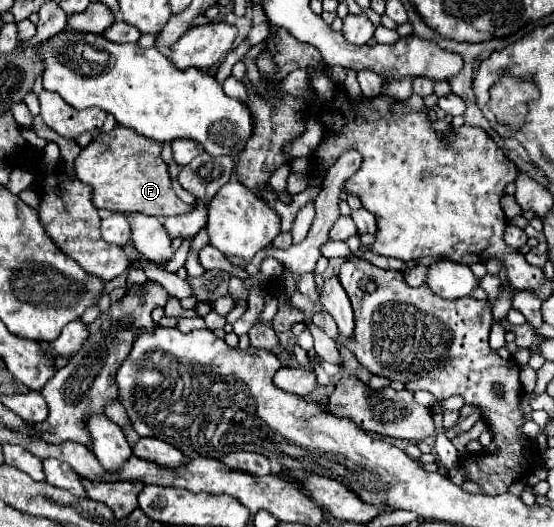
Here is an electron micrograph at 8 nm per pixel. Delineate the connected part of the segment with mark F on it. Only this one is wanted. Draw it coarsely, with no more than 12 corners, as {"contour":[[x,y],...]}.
{"contour":[[117,125],[75,159],[93,205],[155,217],[193,209],[161,143]]}

